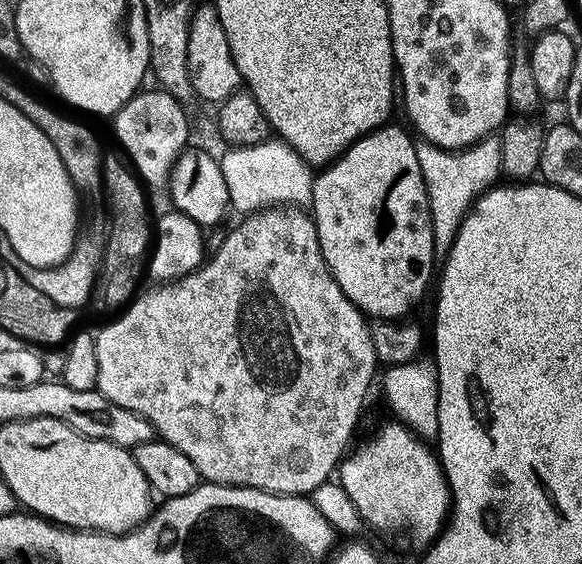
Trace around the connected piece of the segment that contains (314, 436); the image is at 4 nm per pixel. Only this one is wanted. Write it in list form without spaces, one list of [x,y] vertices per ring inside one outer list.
[[[286,205],[281,209],[266,209],[261,213],[250,213],[245,216],[246,219],[239,227],[234,227],[222,239],[222,244],[218,247],[218,252],[214,256],[207,258],[202,266],[196,271],[191,271],[188,275],[183,275],[181,279],[171,282],[169,285],[158,285],[155,291],[139,294],[121,312],[119,319],[111,321],[107,327],[102,327],[96,331],[94,335],[94,344],[96,345],[96,365],[98,366],[98,386],[96,390],[104,397],[108,397],[108,401],[112,401],[116,405],[120,405],[124,409],[132,409],[132,413],[140,413],[140,417],[144,417],[149,421],[155,432],[167,443],[176,445],[180,449],[180,453],[185,453],[192,460],[192,465],[196,465],[199,476],[207,483],[225,483],[228,487],[255,487],[261,491],[271,491],[277,495],[301,495],[309,496],[321,483],[329,480],[335,474],[336,468],[341,464],[344,456],[347,454],[348,448],[351,446],[350,438],[354,435],[354,430],[358,427],[358,418],[362,415],[362,406],[366,403],[366,394],[370,391],[370,382],[374,379],[374,366],[379,366],[379,359],[376,350],[373,348],[373,333],[371,324],[368,322],[367,316],[362,314],[362,310],[352,301],[348,301],[348,297],[340,289],[340,285],[332,277],[332,273],[328,269],[328,265],[324,261],[324,253],[320,249],[320,241],[316,233],[316,225],[313,218],[309,214],[306,215],[305,210],[299,209],[294,205]]]

